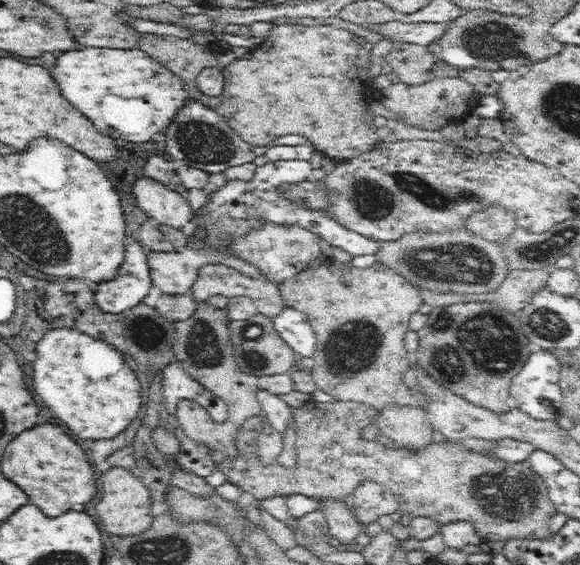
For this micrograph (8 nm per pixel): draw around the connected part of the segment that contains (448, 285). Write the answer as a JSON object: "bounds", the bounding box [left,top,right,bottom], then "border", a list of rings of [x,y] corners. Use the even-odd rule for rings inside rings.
{"bounds":[374,227,509,295],"border":[[[417,227],[415,231],[405,231],[399,239],[381,242],[374,254],[377,262],[393,268],[420,291],[436,295],[491,295],[509,272],[497,242],[485,240],[465,227],[438,231]]]}

